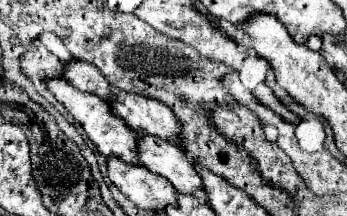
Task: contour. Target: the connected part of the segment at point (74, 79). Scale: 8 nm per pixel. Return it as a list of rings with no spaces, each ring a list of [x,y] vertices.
[[[74,58],[74,60],[64,62],[62,78],[66,78],[74,88],[78,88],[82,92],[92,92],[92,94],[100,96],[102,100],[108,100],[108,96],[112,96],[112,92],[108,88],[108,82],[98,72],[98,68],[84,62],[84,60]]]

